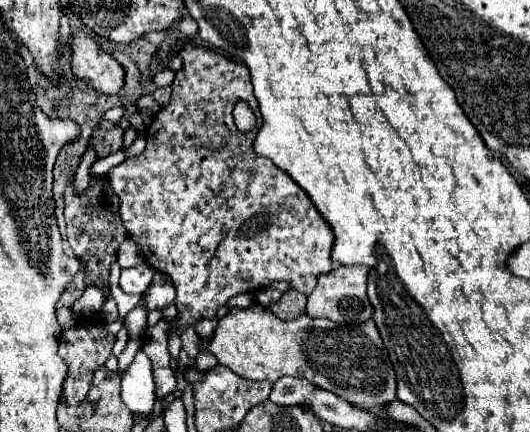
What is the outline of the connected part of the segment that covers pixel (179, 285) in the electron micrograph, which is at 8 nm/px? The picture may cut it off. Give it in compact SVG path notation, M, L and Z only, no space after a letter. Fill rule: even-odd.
M185 46L181 52L179 52L181 60L183 60L183 68L175 74L175 80L171 84L173 88L173 94L171 94L171 102L161 108L159 112L153 114L153 120L151 124L147 126L145 130L145 138L147 138L147 146L145 150L135 156L135 158L129 158L125 160L123 164L115 166L109 170L109 180L111 180L111 188L119 194L121 198L121 220L127 228L127 234L141 246L143 250L143 256L147 258L147 262L159 270L159 272L165 272L171 276L173 284L175 284L175 290L177 290L177 298L175 298L175 306L179 310L179 320L177 320L177 328L185 328L189 324L195 324L197 320L201 318L213 318L217 314L217 310L233 296L237 294L247 294L247 292L257 292L265 286L269 286L271 282L275 280L283 280L283 282L289 282L291 288L303 292L303 294L311 294L313 288L317 286L317 278L321 274L327 274L333 270L333 260L331 260L331 252L333 252L333 244L335 244L335 234L333 234L333 228L329 226L329 222L321 216L321 212L315 208L315 204L311 202L311 198L307 196L307 192L295 182L291 180L291 176L287 176L287 172L283 172L281 168L275 168L275 164L271 164L271 160L263 158L263 156L257 156L253 152L253 140L255 140L255 134L257 130L261 128L261 112L259 112L259 106L257 106L257 100L253 96L253 84L251 84L251 74L249 74L249 68L245 64L237 64L221 54L217 54L215 50L211 48L203 48L203 46ZM237 100L247 100L251 110L255 112L257 116L257 124L251 132L243 134L237 130L235 122L233 122L233 106Z

